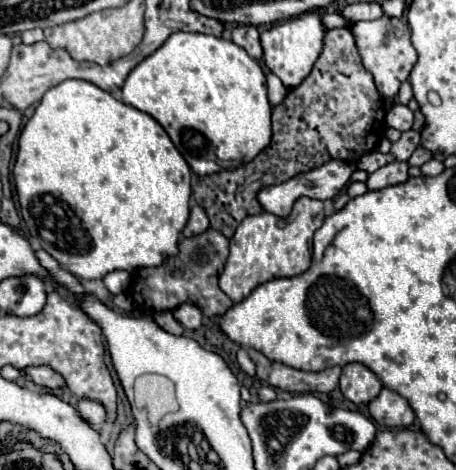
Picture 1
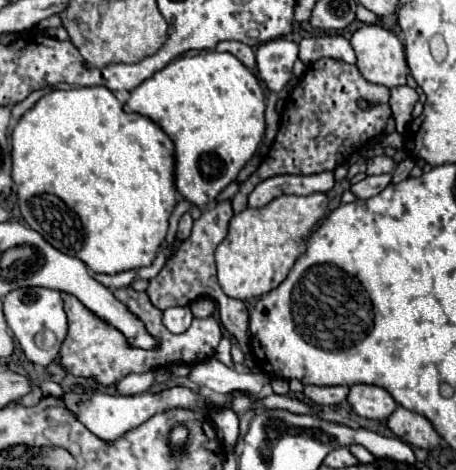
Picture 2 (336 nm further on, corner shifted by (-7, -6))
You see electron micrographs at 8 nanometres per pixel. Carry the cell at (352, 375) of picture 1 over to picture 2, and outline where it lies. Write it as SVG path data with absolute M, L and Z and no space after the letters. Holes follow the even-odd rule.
M353 385L347 401L353 411L363 419L385 421L397 409L395 399L377 385Z

